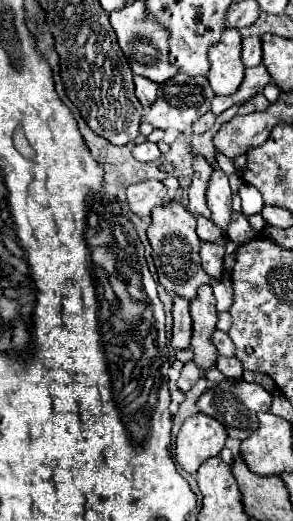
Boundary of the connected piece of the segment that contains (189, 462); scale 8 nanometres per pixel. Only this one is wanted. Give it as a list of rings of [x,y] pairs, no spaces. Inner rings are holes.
[[[196,414],[188,418],[178,432],[176,460],[188,474],[196,474],[204,460],[220,454],[226,438],[228,434],[218,420],[206,414]]]

